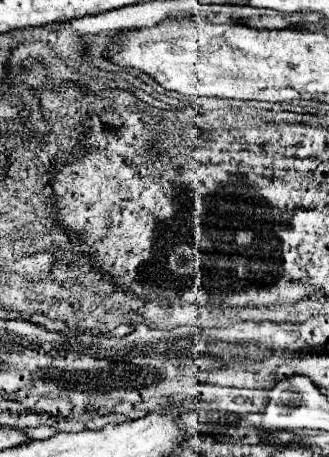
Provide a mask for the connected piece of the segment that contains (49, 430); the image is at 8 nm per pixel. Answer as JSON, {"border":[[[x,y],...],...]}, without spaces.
{"border":[[[40,426],[37,428],[26,428],[24,431],[26,431],[26,434],[33,440],[48,439],[58,433],[55,428],[47,426]]]}

